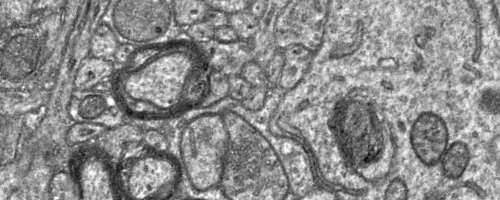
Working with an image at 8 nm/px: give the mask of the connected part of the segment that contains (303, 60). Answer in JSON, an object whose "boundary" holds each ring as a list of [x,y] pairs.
{"boundary":[[[292,45],[282,50],[284,65],[278,81],[278,87],[283,92],[295,87],[307,71],[313,52],[302,45]]]}

